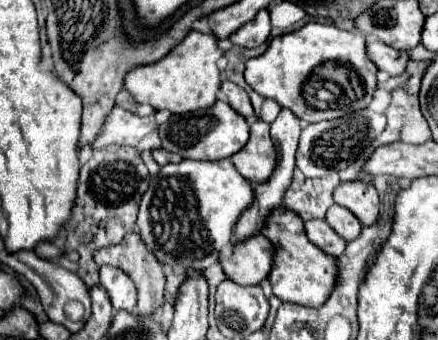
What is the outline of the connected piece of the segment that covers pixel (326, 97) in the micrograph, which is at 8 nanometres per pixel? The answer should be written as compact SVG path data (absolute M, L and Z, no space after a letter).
M307 23L297 31L275 37L263 55L247 61L245 81L261 97L291 109L301 121L319 123L367 107L375 91L377 67L367 57L361 33L353 35L333 25Z

